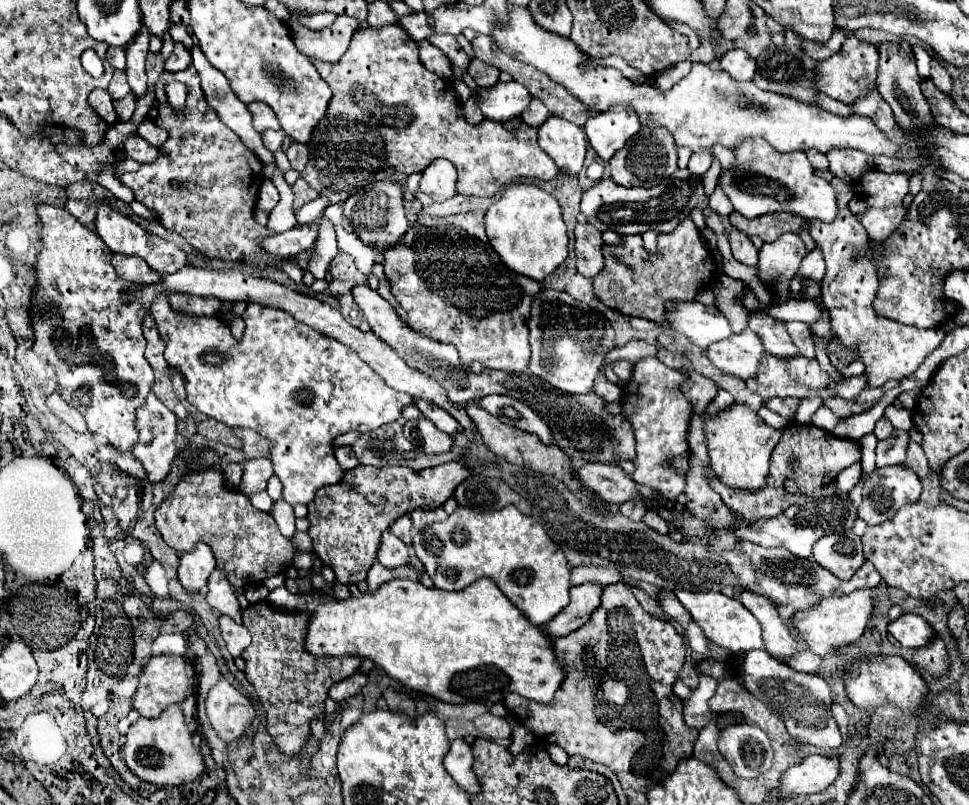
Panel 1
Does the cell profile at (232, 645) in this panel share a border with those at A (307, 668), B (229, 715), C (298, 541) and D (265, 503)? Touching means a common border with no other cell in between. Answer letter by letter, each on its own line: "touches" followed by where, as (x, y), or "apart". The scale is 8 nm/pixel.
A: touches (250, 637)
B: apart
C: apart
D: apart

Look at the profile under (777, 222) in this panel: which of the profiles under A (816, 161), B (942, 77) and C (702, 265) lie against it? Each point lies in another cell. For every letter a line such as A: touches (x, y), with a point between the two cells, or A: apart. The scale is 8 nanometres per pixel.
A: apart
B: apart
C: apart

